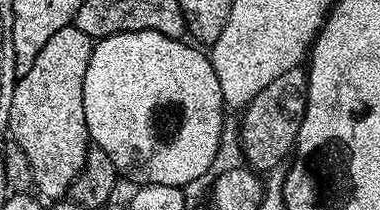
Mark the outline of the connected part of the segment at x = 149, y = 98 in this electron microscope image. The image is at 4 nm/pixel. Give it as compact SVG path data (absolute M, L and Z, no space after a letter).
M141 30L140 32L124 32L113 34L107 38L95 41L92 60L88 60L88 72L84 72L84 116L86 127L90 133L90 141L95 146L104 148L112 159L112 164L118 169L123 179L131 178L134 184L172 184L173 186L189 187L189 182L202 178L214 166L218 158L218 149L222 146L222 110L224 103L220 92L220 80L216 80L216 72L212 68L209 57L198 50L197 45L182 38L169 38L160 32Z

